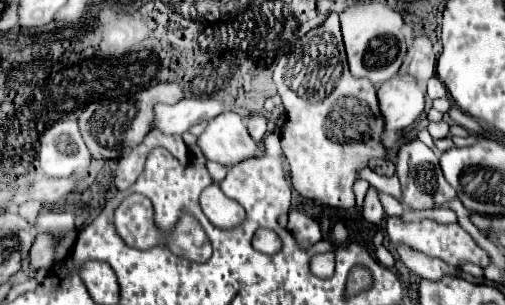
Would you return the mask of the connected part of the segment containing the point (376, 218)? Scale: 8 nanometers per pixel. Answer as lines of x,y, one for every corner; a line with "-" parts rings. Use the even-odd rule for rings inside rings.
369,188
367,196
365,196
363,216
365,216
365,220
367,220
367,222
371,222
371,224
379,224
379,222
383,222
383,220
385,220
385,212
383,212
381,202
379,198
375,196
373,188

